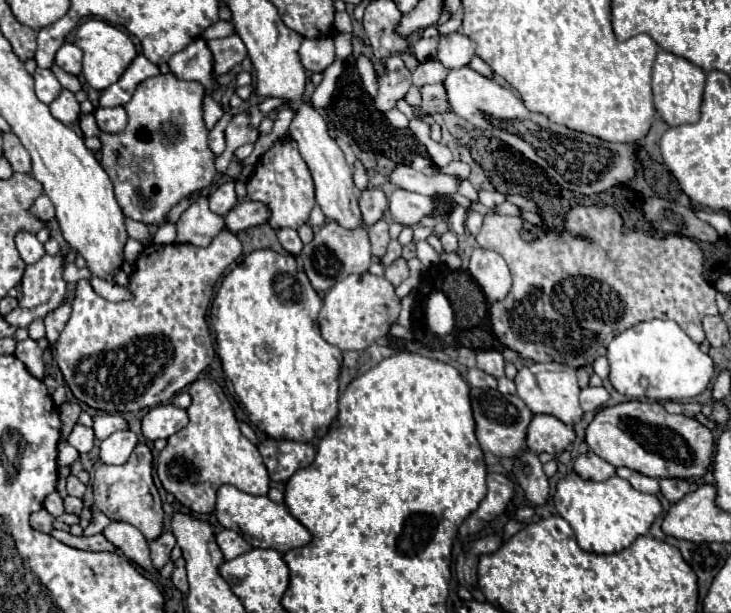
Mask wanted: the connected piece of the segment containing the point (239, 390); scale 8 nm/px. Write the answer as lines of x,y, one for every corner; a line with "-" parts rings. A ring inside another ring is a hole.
259,249
249,253
235,269
231,269
223,278
223,283
216,292
210,309
210,323
216,337
216,354
221,359
225,377
233,383
233,389
239,397
239,401
243,403
243,407
247,409
247,417
249,421
259,427
261,431
265,431
269,437
273,439
293,439
293,441
313,441
315,437
323,437
329,429
329,425
335,421
337,417
337,395
339,395
339,369
341,363
335,357
337,351
333,345
329,345
321,333
319,333
319,325
317,325
317,315
321,309
321,297
317,295
317,291
311,287
305,271
299,267
297,259
293,255
279,255
271,249

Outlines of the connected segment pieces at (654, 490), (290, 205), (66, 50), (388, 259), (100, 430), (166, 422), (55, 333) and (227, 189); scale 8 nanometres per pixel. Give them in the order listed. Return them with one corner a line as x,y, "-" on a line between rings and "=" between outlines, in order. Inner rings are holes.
619,467
617,469
617,475
627,479
637,491
643,491
643,493
651,493
651,495
657,495
659,493
659,481
653,479
653,477
647,477
643,473
637,473
637,471
631,471
627,467
=
283,139
259,159
253,177
247,181
247,195
251,201
261,201
267,205
267,209
271,211
267,223
271,227
299,229
309,221
309,213
315,205
315,189
313,189
311,173
303,157
299,155
295,141
=
65,43
55,55
55,63
69,75
81,73
81,59
83,59
83,51
73,43
=
391,241
389,247
387,247
387,253
381,257
381,265
387,267
387,265
391,265
395,259
399,259
399,257
401,257
401,245
399,245
399,241
=
121,415
93,417
93,431
95,431
95,439
99,439
99,441
107,439
111,433
115,433
119,429
127,429
127,421
=
171,403
153,407
141,421
141,431
145,439
167,439
175,431
183,429
187,425
187,411
177,409
=
63,303
57,311
53,311
51,315
47,315
45,329
47,329
47,341
49,341
51,349
55,347
55,341
59,337
59,333
63,331
63,327
65,327
65,323
69,319
69,313
71,313
71,303
=
227,181
219,185
211,195
209,195
209,205
211,211
217,215
225,215
237,205
237,195
235,195
235,181

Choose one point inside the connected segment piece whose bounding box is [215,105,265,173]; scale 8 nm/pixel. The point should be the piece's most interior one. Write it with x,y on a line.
244,128

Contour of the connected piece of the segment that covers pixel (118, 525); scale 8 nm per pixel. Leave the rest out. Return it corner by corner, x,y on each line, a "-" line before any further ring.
111,521
111,525
107,525
103,529
103,535
107,541
111,541
129,561
141,565
145,571
155,573
155,567
149,559
149,543
143,537
143,533
133,527
131,523
125,521

